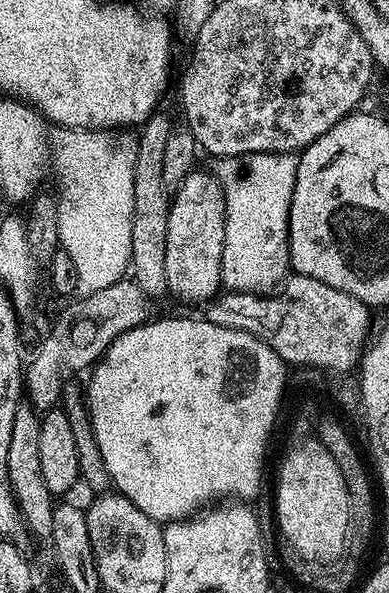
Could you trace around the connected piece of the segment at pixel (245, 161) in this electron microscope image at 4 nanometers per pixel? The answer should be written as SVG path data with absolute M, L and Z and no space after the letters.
M247 153L245 157L222 157L215 162L214 175L220 181L226 199L226 239L222 247L220 276L225 290L267 295L277 288L281 279L289 276L288 212L294 191L296 163L297 158L290 153Z

